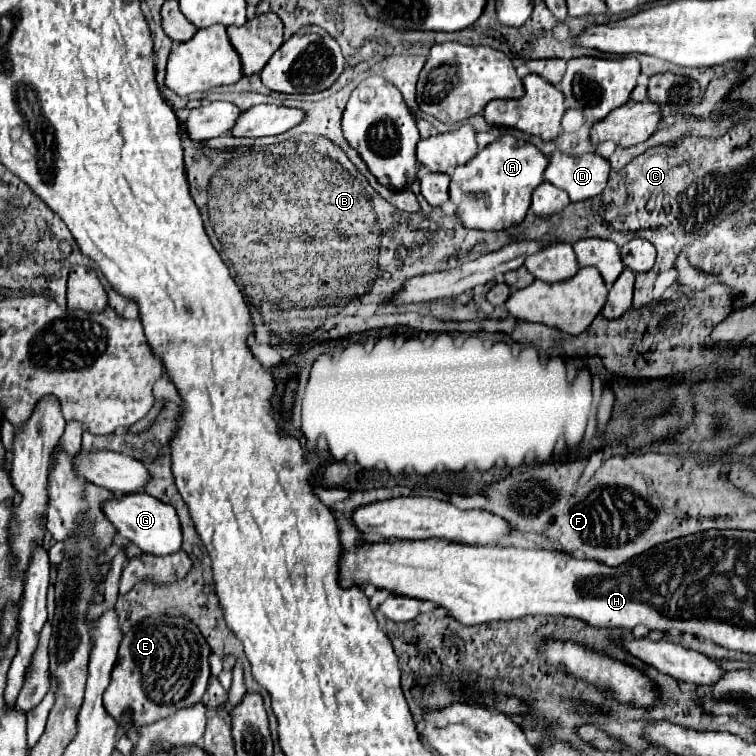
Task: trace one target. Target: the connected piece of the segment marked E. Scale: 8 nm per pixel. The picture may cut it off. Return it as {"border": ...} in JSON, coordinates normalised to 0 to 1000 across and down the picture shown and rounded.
{"border":[[[204,812],[175,828],[156,857],[156,873],[138,915],[138,934],[156,952],[172,937],[180,960],[193,960],[267,926],[278,897],[278,854],[262,828],[241,812]]]}

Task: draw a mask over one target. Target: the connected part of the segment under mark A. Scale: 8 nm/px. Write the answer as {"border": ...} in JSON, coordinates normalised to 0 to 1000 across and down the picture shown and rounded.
{"border":[[[675,177],[661,180],[651,190],[640,193],[622,214],[603,220],[595,241],[595,265],[603,270],[603,283],[616,302],[632,304],[667,304],[677,296],[688,296],[701,275],[704,251],[720,238],[720,225],[725,220],[725,209],[701,188],[690,188]]]}

